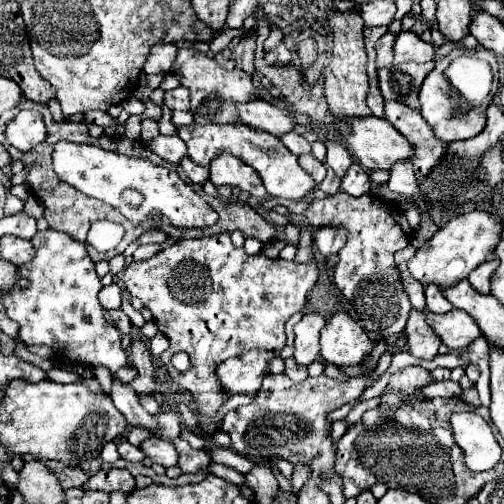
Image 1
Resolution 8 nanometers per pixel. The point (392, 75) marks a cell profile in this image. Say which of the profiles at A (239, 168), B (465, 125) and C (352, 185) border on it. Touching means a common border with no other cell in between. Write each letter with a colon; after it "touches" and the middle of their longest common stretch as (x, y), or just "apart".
A: apart
B: touches (418, 93)
C: apart

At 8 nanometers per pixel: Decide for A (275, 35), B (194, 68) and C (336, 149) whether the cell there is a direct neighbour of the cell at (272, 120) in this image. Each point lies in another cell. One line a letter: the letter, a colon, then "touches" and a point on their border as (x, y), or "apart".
A: apart
B: touches (236, 109)
C: apart

